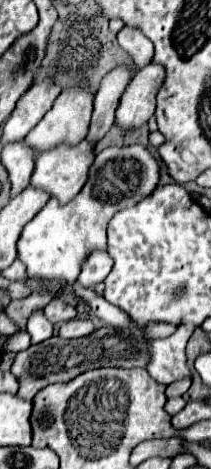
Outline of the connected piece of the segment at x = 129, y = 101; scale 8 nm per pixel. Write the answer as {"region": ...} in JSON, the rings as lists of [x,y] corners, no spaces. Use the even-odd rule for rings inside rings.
{"region":[[[146,64],[142,70],[138,70],[116,108],[116,124],[132,130],[148,122],[154,114],[156,94],[164,78],[166,72],[160,64]]]}

